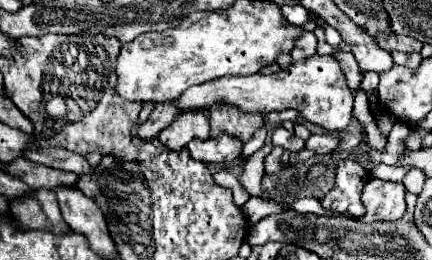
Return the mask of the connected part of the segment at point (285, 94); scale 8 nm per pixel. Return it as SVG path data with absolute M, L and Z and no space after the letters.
M314 54L308 60L292 62L288 68L282 68L276 74L252 74L240 78L220 78L200 86L188 88L178 100L172 102L180 112L190 110L210 110L216 104L230 104L242 112L280 112L286 108L298 110L306 120L322 126L328 132L338 132L348 126L352 120L354 98L346 86L346 78L340 70L340 64L334 56Z

